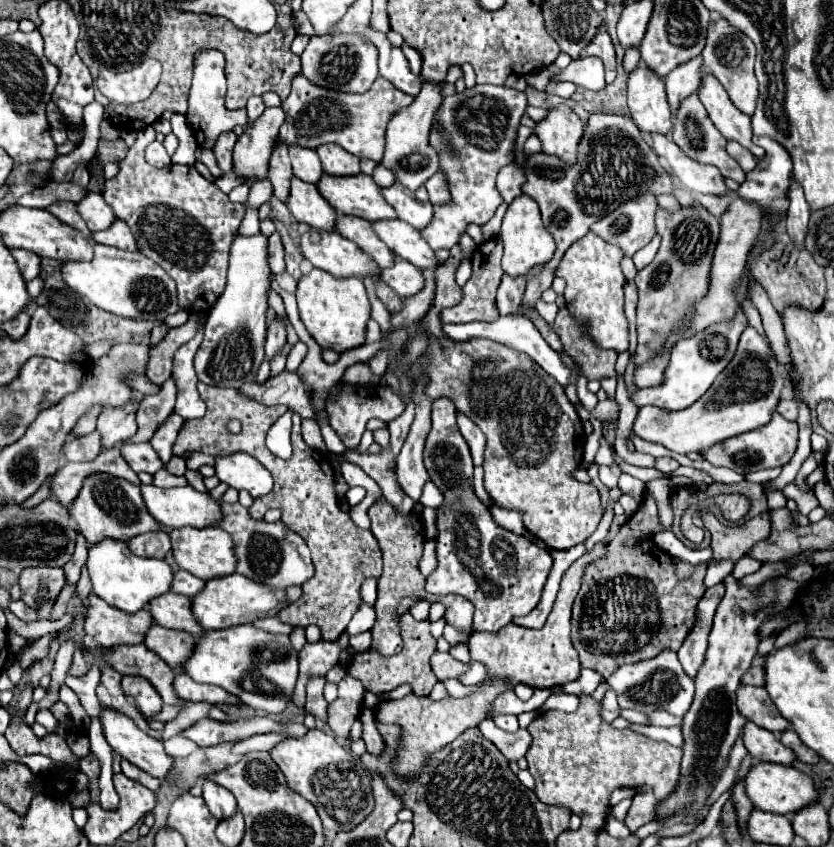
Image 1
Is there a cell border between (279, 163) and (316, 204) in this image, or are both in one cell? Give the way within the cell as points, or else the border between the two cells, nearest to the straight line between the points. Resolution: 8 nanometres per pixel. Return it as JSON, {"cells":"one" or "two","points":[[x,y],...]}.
{"cells":"two","points":[[285,202],[287,194],[289,193],[290,179],[293,174]]}

